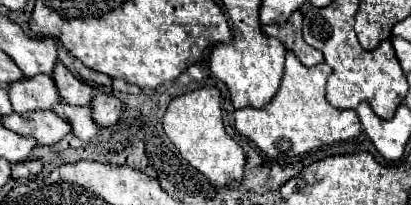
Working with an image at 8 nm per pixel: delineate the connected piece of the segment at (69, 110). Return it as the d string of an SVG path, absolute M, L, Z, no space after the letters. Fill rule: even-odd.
M62 102L62 104L58 104L58 108L54 112L72 124L74 134L80 140L92 140L94 136L102 134L102 128L94 122L90 110L92 110L90 106L70 106L70 104Z

